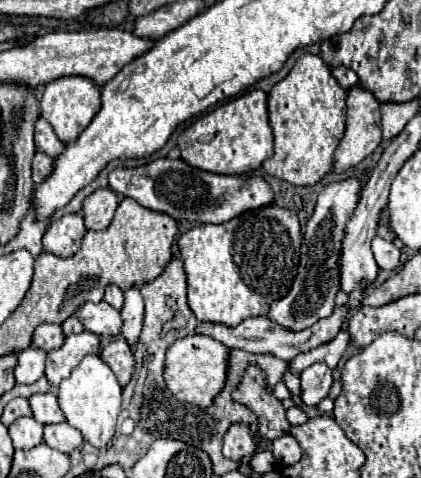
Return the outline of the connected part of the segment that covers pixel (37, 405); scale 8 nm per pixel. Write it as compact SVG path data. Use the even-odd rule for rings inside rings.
M52 392L46 394L34 394L30 400L30 408L32 408L32 416L36 422L40 424L58 424L62 422L62 410L56 402L56 396Z

